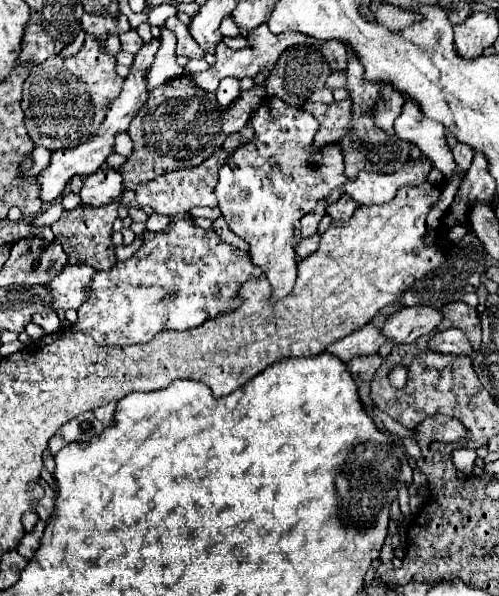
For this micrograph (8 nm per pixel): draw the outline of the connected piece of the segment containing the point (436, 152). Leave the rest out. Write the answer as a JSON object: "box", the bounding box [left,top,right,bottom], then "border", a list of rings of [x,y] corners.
{"box":[394,101,456,177],"border":[[[406,101],[402,115],[394,123],[394,131],[396,137],[418,145],[420,151],[432,159],[432,165],[444,173],[444,177],[450,177],[456,171],[452,151],[446,145],[444,125],[424,117],[414,101]]]}

